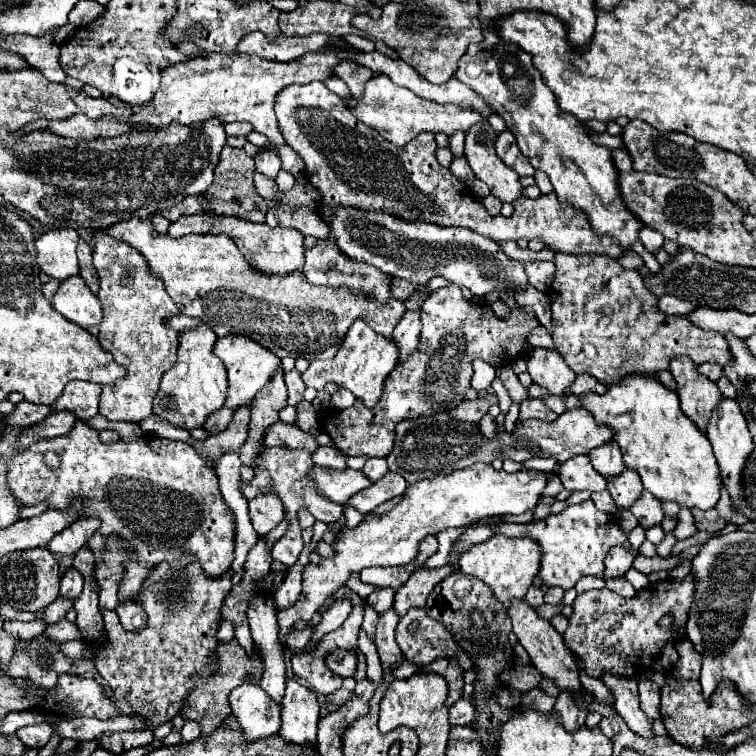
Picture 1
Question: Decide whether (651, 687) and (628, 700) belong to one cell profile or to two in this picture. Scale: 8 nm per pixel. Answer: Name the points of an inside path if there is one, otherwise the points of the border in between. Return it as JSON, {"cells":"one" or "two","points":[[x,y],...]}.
{"cells":"two","points":[[638,681],[639,706],[641,707],[641,710],[643,710],[643,712],[645,712],[645,714],[647,715],[647,718],[650,721],[652,721]]}

